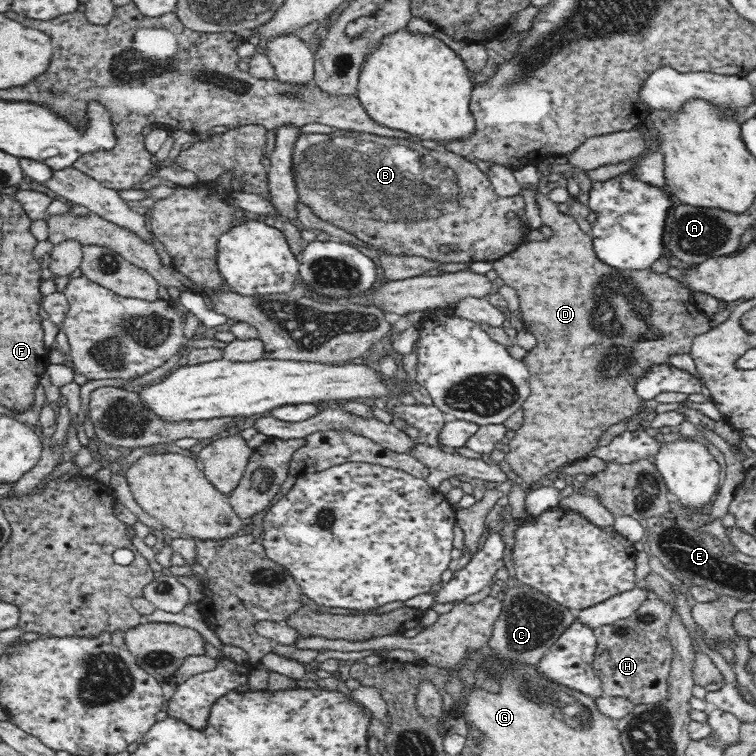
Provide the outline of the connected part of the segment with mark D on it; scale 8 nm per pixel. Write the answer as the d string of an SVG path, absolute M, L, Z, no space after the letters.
M537 192L535 194L534 204L537 206L541 218L540 224L554 229L554 236L549 239L545 238L543 241L530 241L522 244L514 252L510 252L510 254L498 260L491 261L493 270L496 272L497 281L501 281L503 285L517 290L520 301L519 307L523 313L523 326L537 338L536 347L527 352L524 358L524 363L530 373L530 394L522 403L524 408L523 423L521 427L514 431L514 436L504 446L506 450L504 464L524 487L532 486L540 479L542 474L548 474L548 472L562 466L562 464L566 464L566 462L586 457L587 452L591 448L598 446L598 438L610 424L630 418L630 416L634 416L640 410L640 402L643 402L643 400L634 392L634 381L638 378L638 375L641 375L643 370L651 364L669 363L670 353L688 353L694 338L712 328L708 323L708 317L702 318L702 326L700 326L698 318L682 318L682 316L688 314L686 312L688 298L693 297L691 290L685 284L667 276L667 274L655 274L655 272L650 270L650 267L646 270L616 270L611 268L611 266L600 262L596 258L590 234L584 234L572 216L560 213L556 209L556 203L552 202L544 193Z

